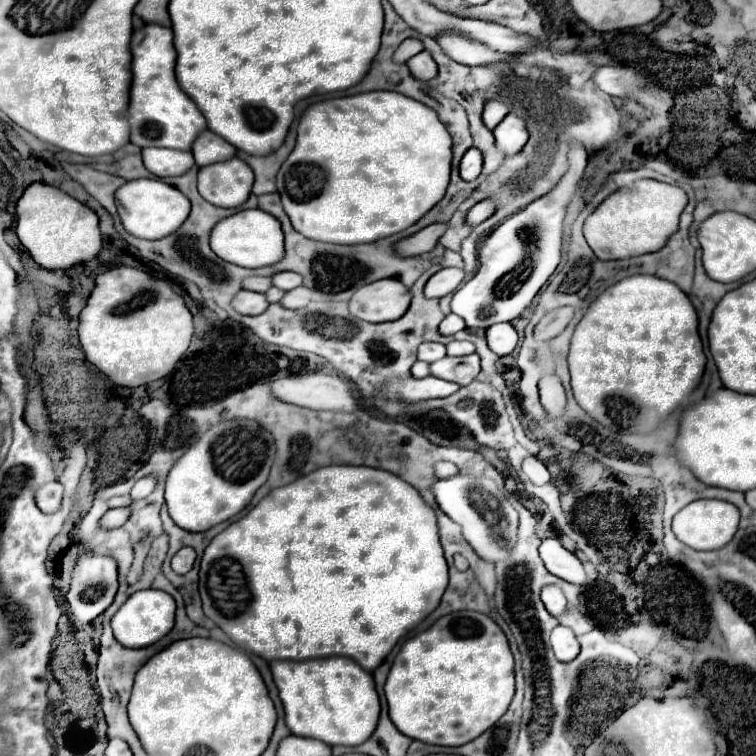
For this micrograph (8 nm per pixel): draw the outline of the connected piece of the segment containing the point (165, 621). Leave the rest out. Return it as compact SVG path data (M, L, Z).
M154 588L134 592L112 618L114 638L126 648L146 648L146 646L158 642L160 638L164 638L172 630L174 612L176 612L176 602L172 602L170 594L164 594Z

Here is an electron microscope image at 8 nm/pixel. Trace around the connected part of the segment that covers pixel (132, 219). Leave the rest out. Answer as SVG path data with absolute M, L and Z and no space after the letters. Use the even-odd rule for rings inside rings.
M138 178L138 180L130 180L122 184L116 190L116 206L118 206L118 214L124 228L130 234L138 238L146 238L146 240L164 238L176 232L178 226L190 214L190 202L188 198L184 198L184 194L180 194L180 190L176 190L174 186L168 186L166 182L150 180L150 178Z

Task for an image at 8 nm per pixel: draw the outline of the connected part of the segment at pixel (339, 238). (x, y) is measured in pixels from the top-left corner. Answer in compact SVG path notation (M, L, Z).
M364 92L356 96L346 96L346 98L332 98L332 100L322 100L312 106L302 114L300 118L300 142L296 138L296 146L292 154L286 158L282 164L276 186L282 196L284 210L292 222L292 226L306 238L318 240L318 242L332 242L332 244L364 244L364 242L376 242L380 238L398 234L418 222L442 196L444 190L448 188L448 178L450 178L450 164L452 164L452 138L448 138L448 130L444 124L438 122L436 112L428 110L428 106L420 106L420 102L412 102L406 96L398 92Z

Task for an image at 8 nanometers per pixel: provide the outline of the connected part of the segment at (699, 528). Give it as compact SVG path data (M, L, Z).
M694 500L674 516L672 530L674 530L674 534L680 542L684 542L686 546L690 546L694 550L718 550L732 540L732 536L738 530L738 520L740 520L738 508L730 502L724 502L724 500Z

